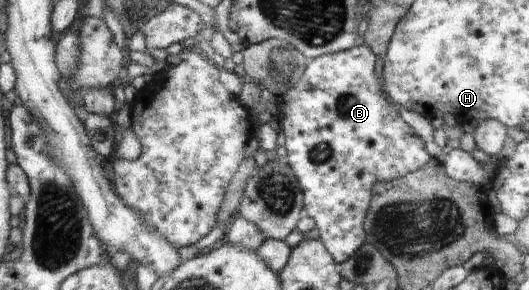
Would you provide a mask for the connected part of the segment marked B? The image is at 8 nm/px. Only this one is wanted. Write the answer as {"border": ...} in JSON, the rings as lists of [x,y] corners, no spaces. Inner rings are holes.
{"border":[[[366,44],[344,52],[313,59],[300,81],[279,97],[279,131],[284,133],[287,163],[299,179],[303,190],[304,215],[310,217],[320,231],[319,240],[331,250],[336,261],[350,259],[366,243],[364,220],[370,207],[372,186],[376,181],[399,180],[432,161],[424,141],[402,119],[400,105],[388,97],[384,77],[379,77],[379,61]]]}

